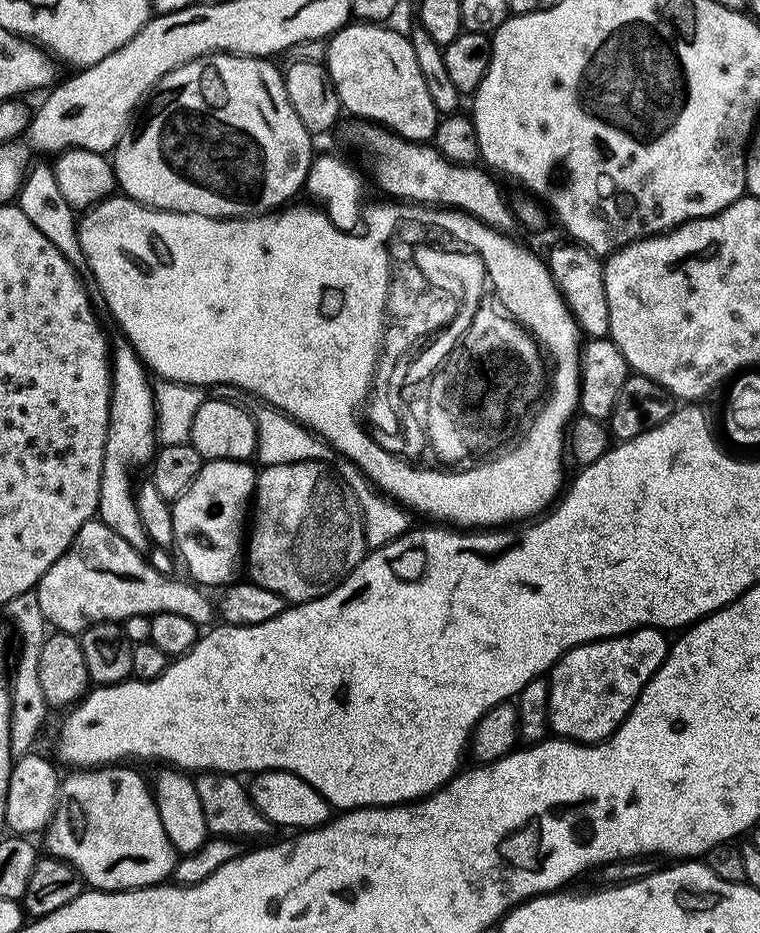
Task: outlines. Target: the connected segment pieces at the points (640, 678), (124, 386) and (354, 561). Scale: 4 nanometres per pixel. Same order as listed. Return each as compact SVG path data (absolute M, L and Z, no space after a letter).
M640 628L636 632L630 632L626 636L616 636L612 640L597 640L595 644L583 644L580 648L575 648L574 651L568 652L561 660L556 663L555 668L550 673L549 700L548 700L548 724L551 731L557 737L574 740L578 744L603 744L604 741L610 739L619 728L624 725L626 718L634 710L636 701L640 699L642 690L654 678L654 674L658 674L658 670L666 662L670 651L670 640L667 640L665 633L659 628Z
M122 340L112 352L112 394L110 426L107 432L106 458L103 459L102 490L99 492L98 518L133 549L144 552L151 540L142 526L141 512L136 502L136 486L130 472L138 465L151 465L158 453L159 439L156 435L156 395L144 362L129 342Z
M299 460L296 464L276 462L268 466L265 472L261 471L256 477L254 511L250 516L250 539L246 544L246 564L248 560L248 572L252 575L249 577L251 583L256 584L258 587L264 587L268 591L273 591L274 594L280 595L293 605L308 604L311 600L321 600L322 597L327 596L341 580L349 576L364 561L364 557L370 551L366 530L364 529L364 515L360 513L360 503L356 501L356 493L341 477L341 481L336 477L336 472L330 465L331 463L323 460Z

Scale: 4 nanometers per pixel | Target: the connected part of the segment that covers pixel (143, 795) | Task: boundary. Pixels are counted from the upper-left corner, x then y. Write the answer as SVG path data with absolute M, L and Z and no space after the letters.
M113 766L96 770L91 774L72 774L62 784L62 807L57 811L50 831L47 833L48 848L53 857L67 860L80 871L85 885L97 892L139 892L142 888L163 885L176 868L178 853L159 817L156 798L147 784L128 766Z

